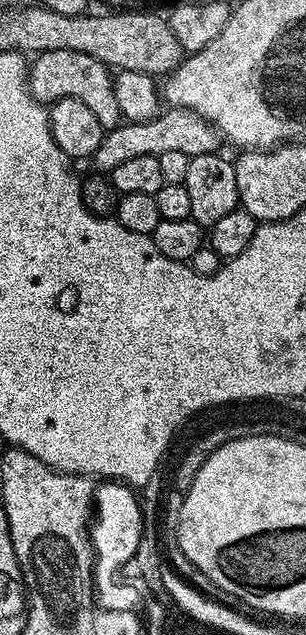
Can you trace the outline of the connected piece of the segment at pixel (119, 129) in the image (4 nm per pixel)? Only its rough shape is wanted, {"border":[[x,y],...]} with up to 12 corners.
{"border":[[167,108],[108,129],[93,156],[109,172],[133,156],[220,149],[197,112]]}

